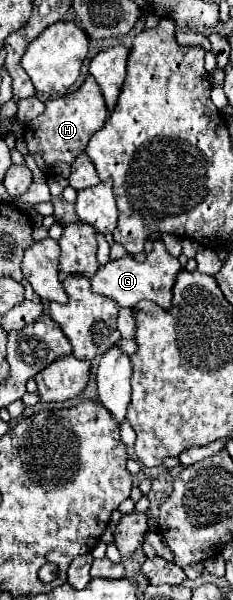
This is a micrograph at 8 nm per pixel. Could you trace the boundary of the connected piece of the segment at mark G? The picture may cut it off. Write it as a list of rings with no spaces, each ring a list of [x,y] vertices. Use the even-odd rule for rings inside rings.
[[[161,239],[153,243],[153,251],[147,253],[147,259],[143,263],[135,261],[131,255],[125,255],[123,259],[109,261],[107,265],[99,267],[95,277],[91,279],[91,289],[99,295],[105,295],[109,299],[115,299],[121,307],[135,307],[139,301],[147,299],[157,303],[163,309],[171,307],[173,297],[173,285],[177,281],[177,273],[181,271],[181,263],[177,257],[173,257]]]

